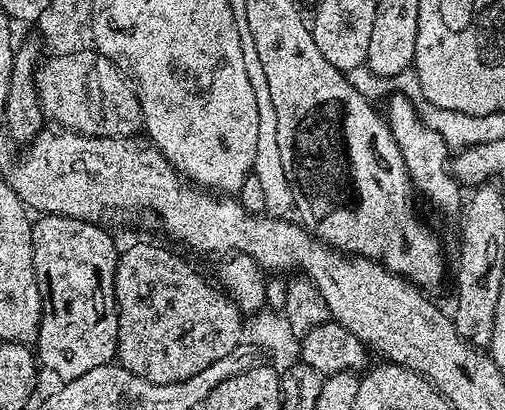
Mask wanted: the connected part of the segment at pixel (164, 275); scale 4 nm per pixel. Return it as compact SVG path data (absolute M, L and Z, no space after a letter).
M140 241L137 245L130 246L125 253L123 250L116 258L114 275L120 332L116 344L119 364L151 383L168 384L188 379L210 366L210 363L230 354L245 336L246 321L232 298L213 282L212 285L206 278L200 277L199 271L190 262L183 261L178 254L171 253L160 245Z

